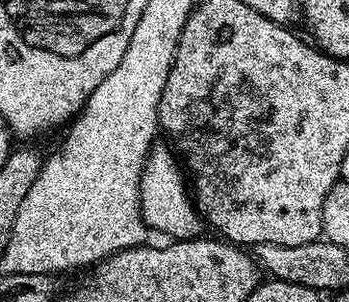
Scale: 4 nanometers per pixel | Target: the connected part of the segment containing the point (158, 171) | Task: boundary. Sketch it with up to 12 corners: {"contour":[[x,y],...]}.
{"contour":[[156,142],[139,182],[143,220],[194,239],[197,203],[176,152]]}

